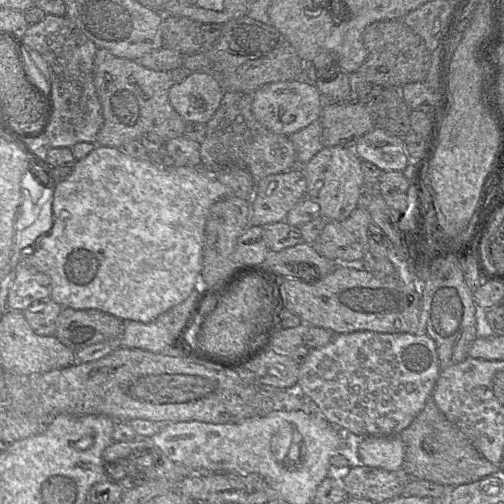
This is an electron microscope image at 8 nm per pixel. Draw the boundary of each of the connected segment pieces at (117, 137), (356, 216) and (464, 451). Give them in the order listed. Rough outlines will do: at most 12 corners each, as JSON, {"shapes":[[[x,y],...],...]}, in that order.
{"shapes":[[[105,48],[94,56],[103,110],[96,146],[149,132],[165,141],[186,121],[169,101],[170,71]],[[370,213],[327,220],[311,245],[336,263],[368,255]],[[432,397],[400,432],[411,478],[456,487],[499,469]]]}

